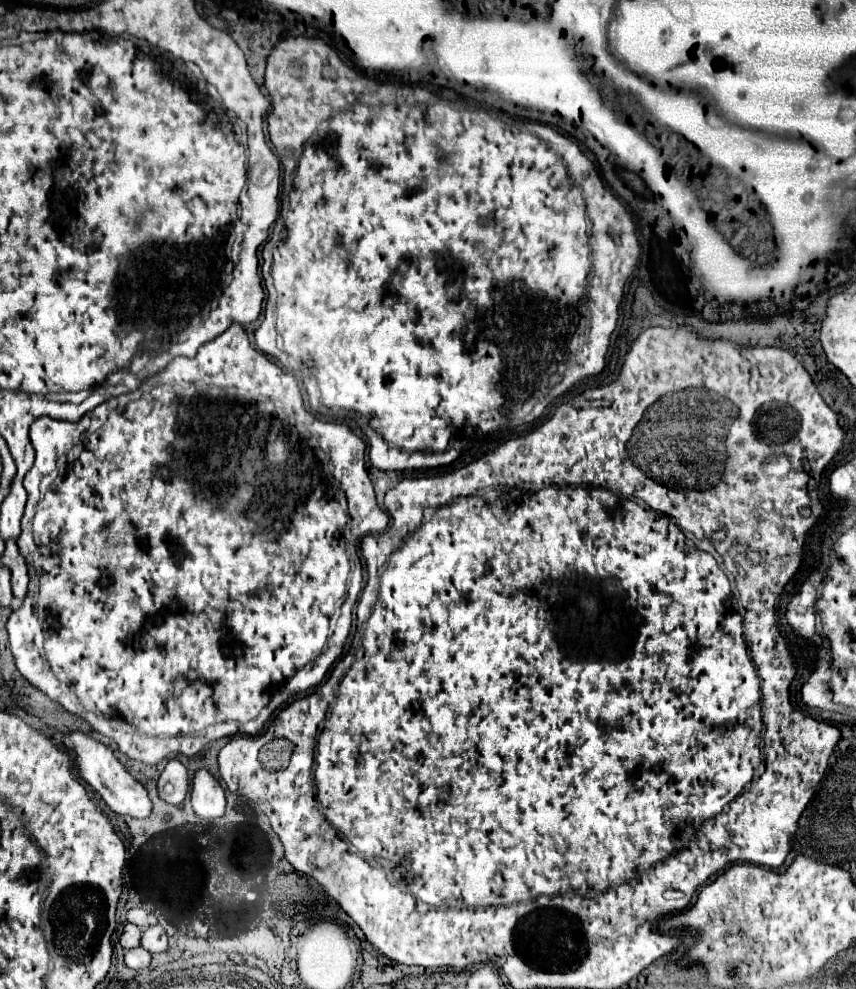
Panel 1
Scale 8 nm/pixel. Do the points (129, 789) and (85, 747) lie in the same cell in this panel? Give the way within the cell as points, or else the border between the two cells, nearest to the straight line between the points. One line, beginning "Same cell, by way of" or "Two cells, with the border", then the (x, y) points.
Same cell, by way of (126, 792)

